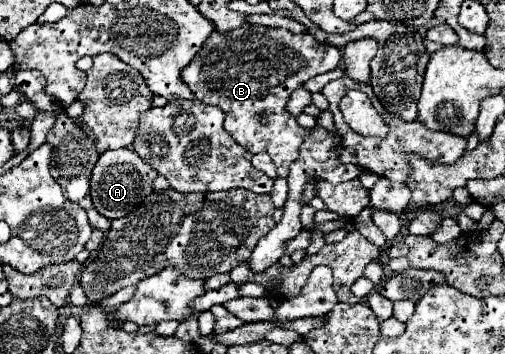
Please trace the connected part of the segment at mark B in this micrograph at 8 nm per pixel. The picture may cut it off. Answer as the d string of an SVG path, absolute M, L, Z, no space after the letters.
M245 24L227 34L213 32L209 40L205 40L205 44L201 46L201 52L197 52L197 56L189 62L189 66L185 66L185 72L181 72L181 80L189 84L189 90L195 94L197 100L205 104L215 104L225 112L223 126L237 140L237 144L247 148L251 154L267 152L273 158L279 174L287 178L289 164L297 160L299 146L309 132L301 128L297 120L285 110L285 102L289 100L293 86L301 86L317 74L335 70L339 66L339 60L341 60L341 52L335 46L319 44L315 42L313 36L291 34L289 30L283 28L263 28L263 26Z

